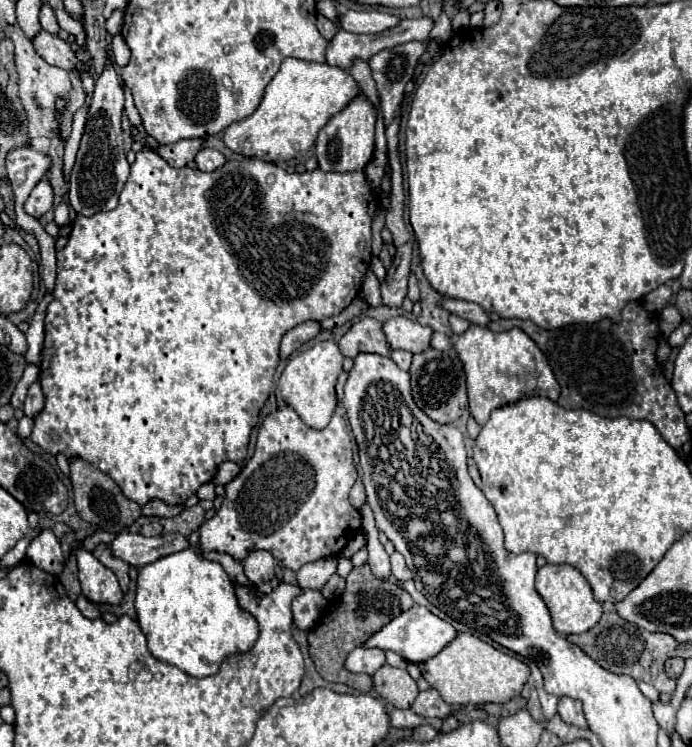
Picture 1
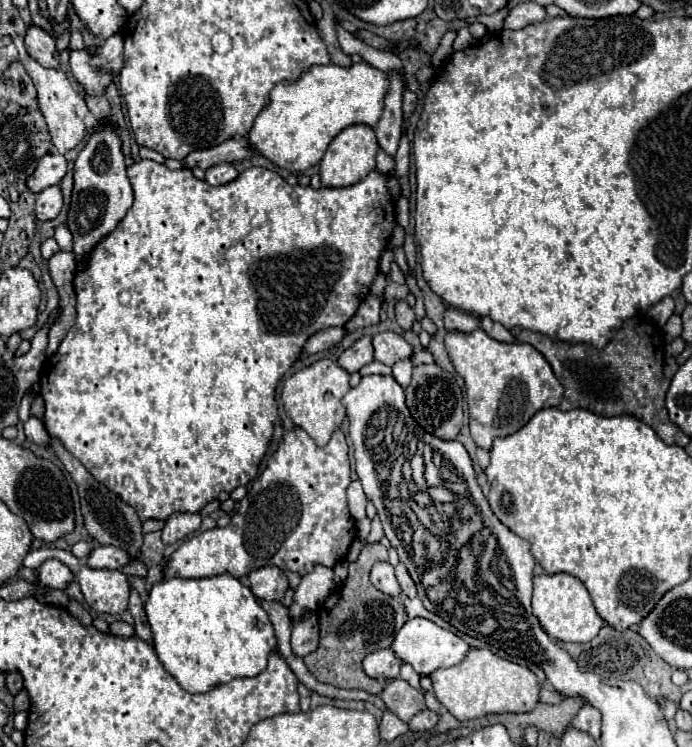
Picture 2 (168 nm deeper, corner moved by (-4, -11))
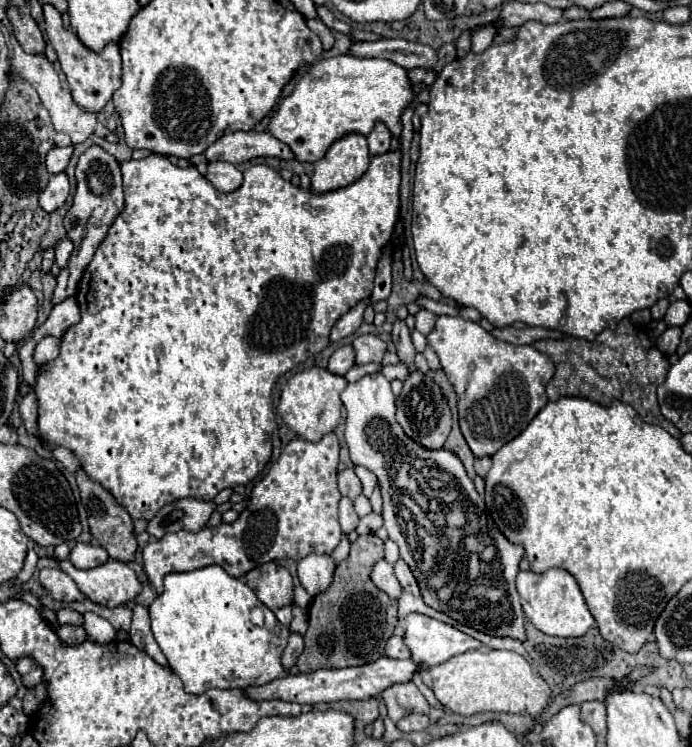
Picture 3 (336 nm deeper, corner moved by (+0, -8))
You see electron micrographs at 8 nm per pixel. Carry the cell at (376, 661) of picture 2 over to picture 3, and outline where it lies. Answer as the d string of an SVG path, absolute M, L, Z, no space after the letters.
M393 635L393 637L387 641L387 645L385 645L385 655L387 655L387 657L393 657L393 659L407 659L407 657L411 657L409 647L405 645L403 637L399 637L399 635Z

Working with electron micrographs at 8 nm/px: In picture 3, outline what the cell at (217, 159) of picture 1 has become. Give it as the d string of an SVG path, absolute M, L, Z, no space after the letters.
M213 161L213 163L209 163L207 179L209 179L211 185L213 185L215 189L219 189L221 193L233 193L233 191L237 191L237 189L241 187L243 173L241 173L233 163Z

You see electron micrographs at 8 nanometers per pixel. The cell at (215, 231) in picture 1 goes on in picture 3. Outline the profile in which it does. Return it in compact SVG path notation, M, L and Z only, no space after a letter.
M387 151L371 157L371 165L359 181L323 195L291 185L269 165L249 167L245 171L243 185L227 195L217 191L195 167L181 169L161 155L149 155L141 161L125 161L121 165L121 173L125 187L125 209L111 225L105 241L99 245L79 281L75 297L81 307L81 321L69 327L61 337L59 357L39 367L35 383L35 393L39 399L37 429L47 449L65 447L73 451L81 463L81 469L93 481L101 483L115 497L115 501L127 509L131 519L151 521L167 503L183 497L213 501L221 489L247 485L265 469L271 459L271 433L275 429L271 391L277 379L307 357L325 349L329 345L329 331L337 319L373 291L377 261L383 247L393 237L399 215L401 151Z

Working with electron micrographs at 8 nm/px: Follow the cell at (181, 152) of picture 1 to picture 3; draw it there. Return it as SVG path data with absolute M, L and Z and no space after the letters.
M237 131L227 133L217 139L207 151L205 157L209 161L227 161L233 165L245 163L255 157L279 157L279 159L295 159L293 151L271 133L257 133L257 131Z

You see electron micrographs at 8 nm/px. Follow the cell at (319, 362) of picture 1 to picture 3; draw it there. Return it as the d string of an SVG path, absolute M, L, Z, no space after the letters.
M313 367L309 371L293 375L281 389L279 415L285 425L307 441L319 441L323 435L331 433L341 421L341 391L347 387L347 381L339 375L329 373L327 369Z

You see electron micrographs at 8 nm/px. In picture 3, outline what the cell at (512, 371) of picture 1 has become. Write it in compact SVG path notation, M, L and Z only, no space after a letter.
M439 315L433 331L427 335L427 343L439 355L441 369L445 371L449 383L457 393L459 427L475 457L495 455L505 443L515 439L531 423L531 419L547 405L545 385L553 377L555 365L549 357L545 357L545 353L537 351L533 345L513 345L507 341L499 341L491 333L487 333L479 323L461 319L459 315Z

